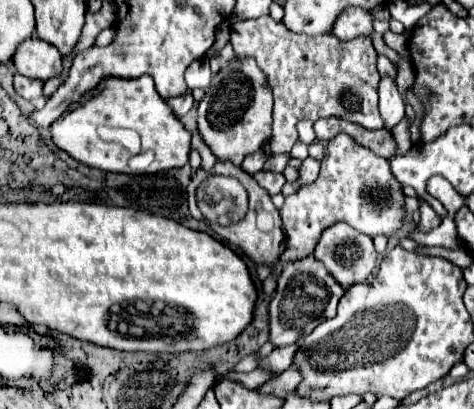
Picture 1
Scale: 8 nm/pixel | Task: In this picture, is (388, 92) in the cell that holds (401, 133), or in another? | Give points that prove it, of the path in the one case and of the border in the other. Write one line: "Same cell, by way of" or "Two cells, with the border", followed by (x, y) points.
Two cells, with the border (392, 133), (392, 130), (405, 117)

